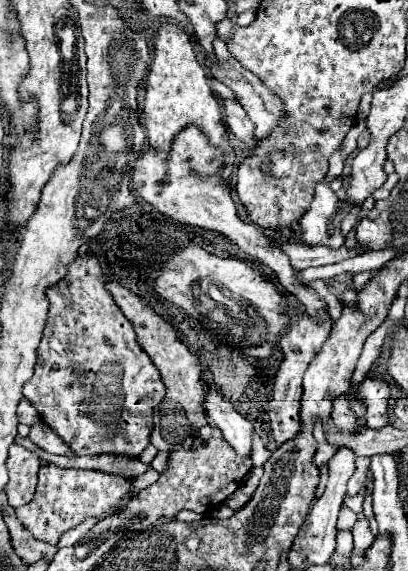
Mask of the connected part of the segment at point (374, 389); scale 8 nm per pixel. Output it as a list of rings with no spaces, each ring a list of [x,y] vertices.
[[[367,375],[361,385],[367,403],[367,427],[381,429],[389,423],[389,385],[383,377]]]

